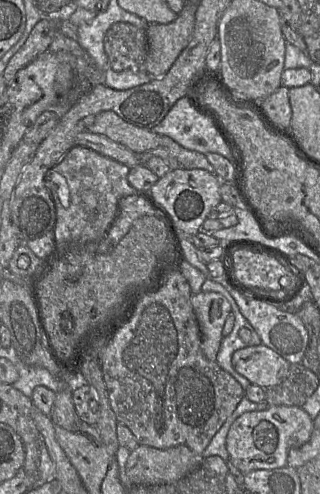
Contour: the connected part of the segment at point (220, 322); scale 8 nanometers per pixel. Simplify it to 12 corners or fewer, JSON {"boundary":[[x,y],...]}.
{"boundary":[[192,294],[201,349],[216,361],[231,305],[222,294]]}

